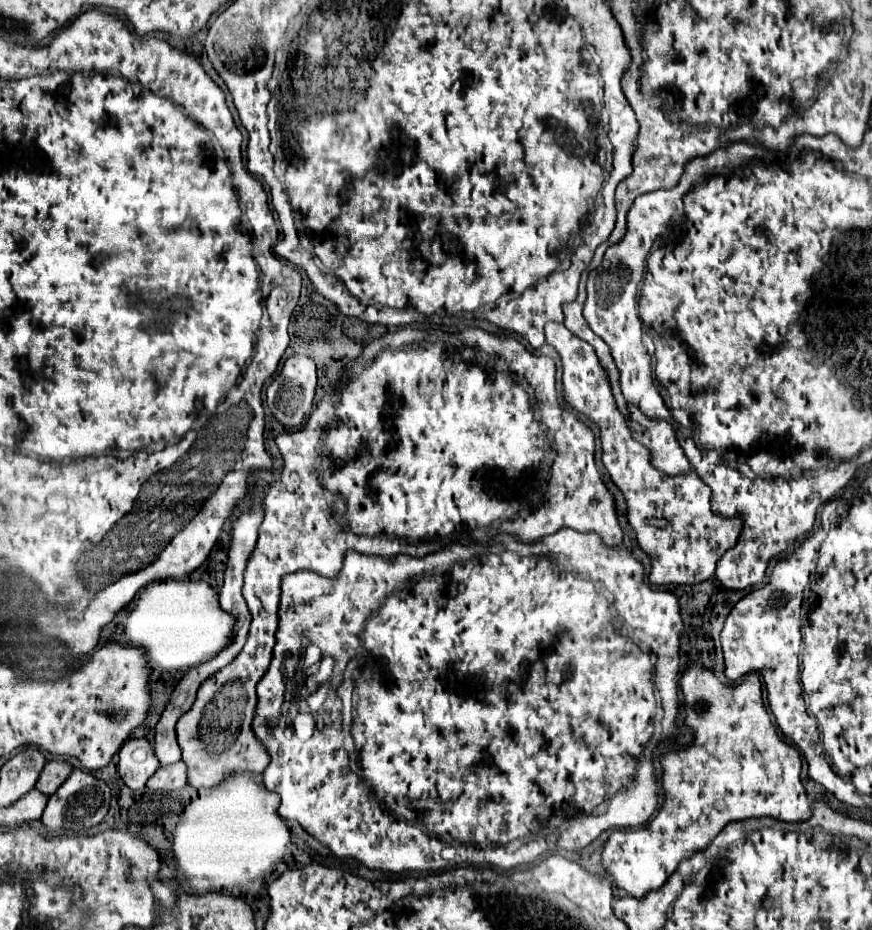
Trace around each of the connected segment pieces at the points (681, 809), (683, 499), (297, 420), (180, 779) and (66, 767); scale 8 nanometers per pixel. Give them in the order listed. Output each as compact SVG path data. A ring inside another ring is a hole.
M688 663L682 679L680 679L680 690L684 695L684 711L686 711L686 717L684 717L684 725L686 729L692 733L692 741L686 743L686 745L676 745L672 749L664 749L662 755L660 755L660 765L662 765L662 789L664 789L664 803L660 807L660 811L656 813L654 819L648 821L646 825L646 831L614 831L606 845L604 845L604 851L602 851L602 867L606 869L606 873L614 879L616 883L616 889L618 889L618 895L630 895L630 897L636 897L636 899L642 899L648 895L648 891L654 891L658 887L662 887L666 883L666 879L678 869L678 865L686 859L690 859L692 855L696 855L698 851L704 851L712 839L732 821L744 821L744 819L750 819L750 817L774 817L778 821L784 821L784 823L796 823L796 821L806 821L808 817L812 817L812 801L808 799L806 791L804 791L804 785L800 781L800 755L798 751L792 747L792 745L786 745L786 741L778 735L776 727L772 725L770 721L770 715L764 707L764 701L762 698L762 683L760 683L760 677L756 673L750 673L746 675L746 681L744 683L738 683L738 685L724 685L712 669L706 669L702 663ZM782 765L786 769L786 775L778 779L780 771L782 771Z
M548 321L546 343L550 343L562 357L564 399L572 409L588 415L600 427L602 463L610 473L614 485L624 493L628 505L628 523L638 535L642 551L650 557L650 581L654 585L696 585L710 579L716 571L716 561L736 545L742 517L724 519L712 513L710 489L700 481L698 473L690 469L686 475L666 475L652 465L652 457L628 429L626 417L616 409L608 373L600 365L596 351L586 341L580 341L562 323Z
M292 355L286 359L282 371L278 373L276 381L272 381L266 389L266 403L270 413L288 429L298 427L304 417L312 411L312 401L314 401L314 391L316 391L316 365L308 355Z
M178 761L176 765L168 765L168 767L160 767L150 781L146 783L146 787L154 789L154 791L174 791L174 789L182 789L186 785L186 765L184 761Z
M50 761L44 767L44 771L36 783L36 789L50 795L70 777L70 773L72 773L72 765L68 761Z

